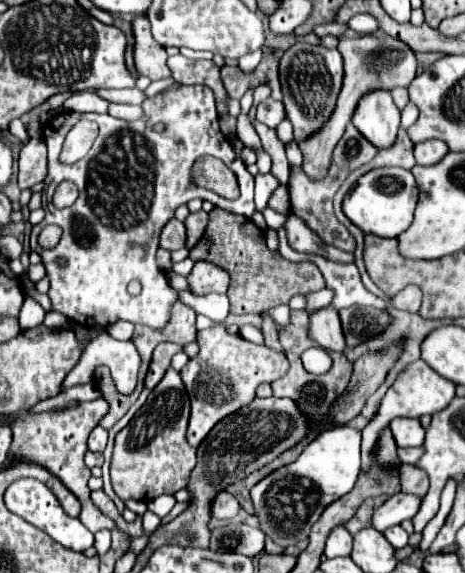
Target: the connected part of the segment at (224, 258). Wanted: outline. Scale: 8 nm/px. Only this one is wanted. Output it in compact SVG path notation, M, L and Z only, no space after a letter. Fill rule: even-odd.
M220 207L210 211L210 223L202 241L190 251L194 261L212 261L230 273L230 313L260 315L274 305L288 303L294 295L306 295L324 289L324 277L312 263L290 263L276 251L270 251L264 233L242 215L228 213Z

